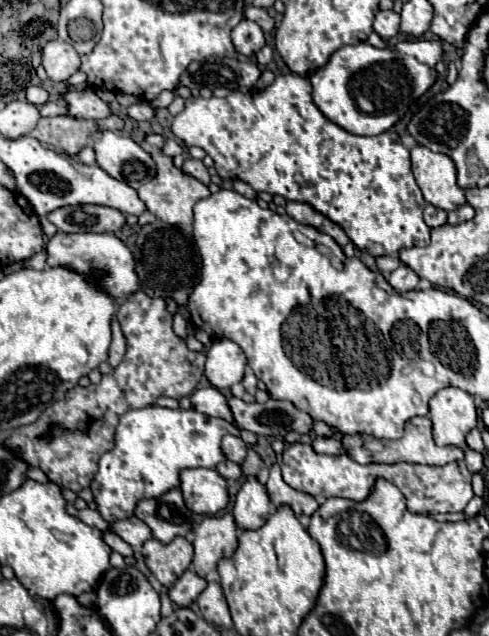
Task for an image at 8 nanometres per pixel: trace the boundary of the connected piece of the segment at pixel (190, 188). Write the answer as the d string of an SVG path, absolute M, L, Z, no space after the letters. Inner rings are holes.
M155 132L147 134L143 138L143 144L145 144L147 152L151 154L151 158L155 160L157 172L155 172L155 180L151 180L149 184L143 184L143 188L137 190L139 198L147 204L147 210L153 212L159 220L163 220L167 224L175 224L175 226L179 226L179 224L191 224L193 222L193 206L195 206L195 202L211 196L209 188L203 182L195 180L193 176L187 176L181 168L177 168L173 164L171 156L165 156L161 152L163 146L165 146L165 138L161 134L155 134Z

